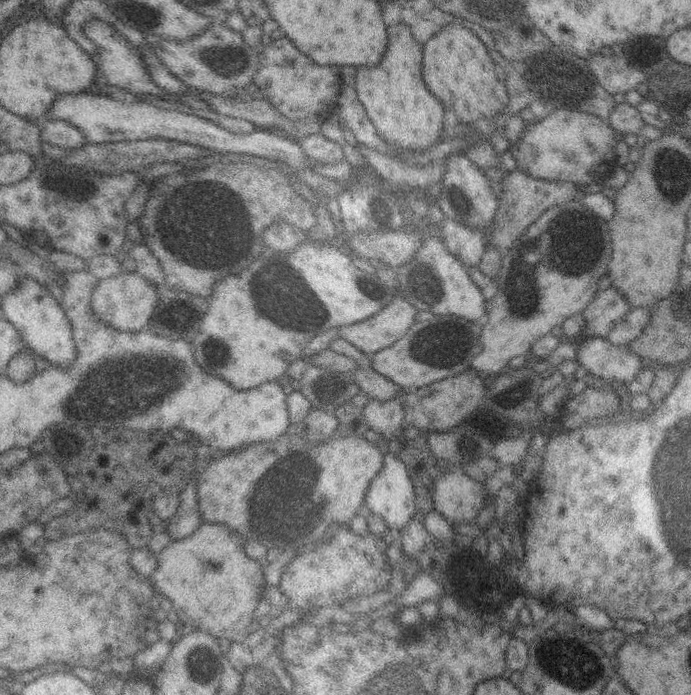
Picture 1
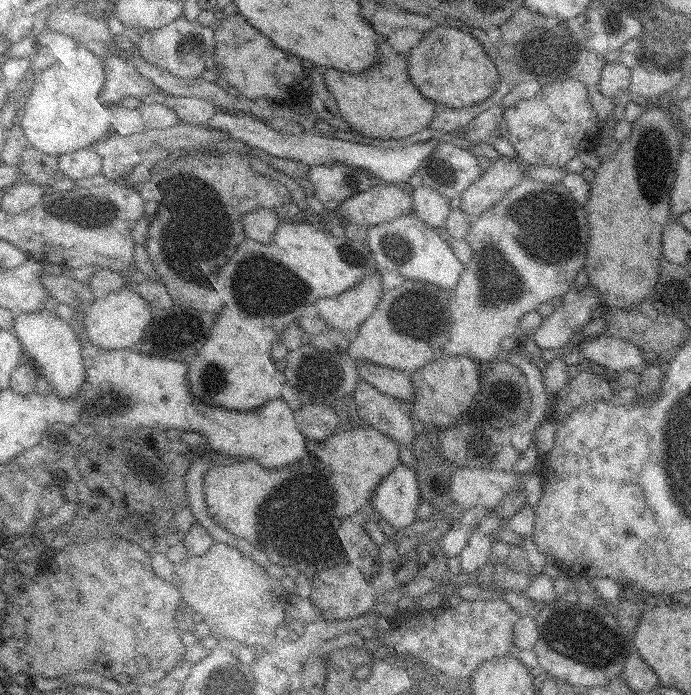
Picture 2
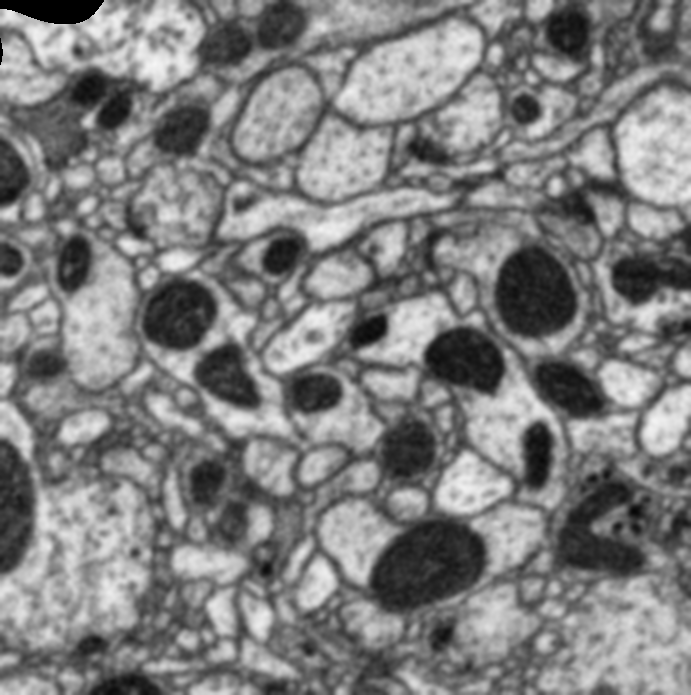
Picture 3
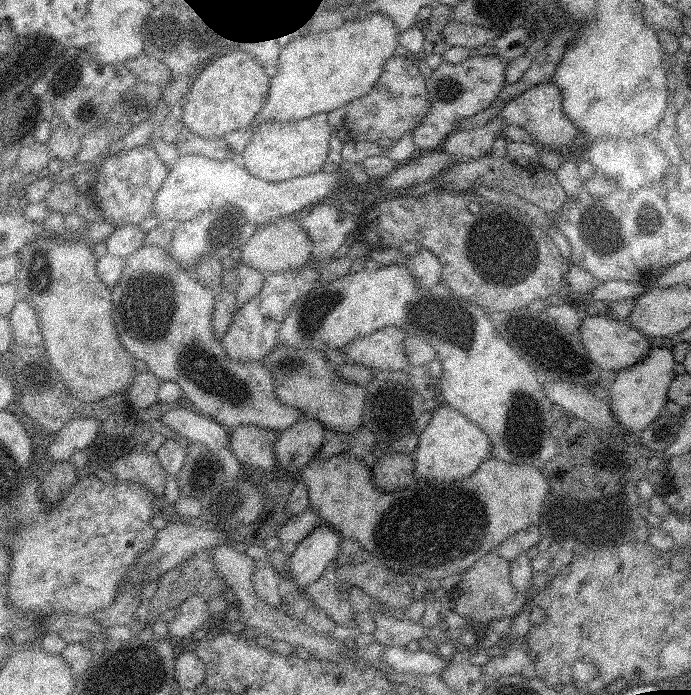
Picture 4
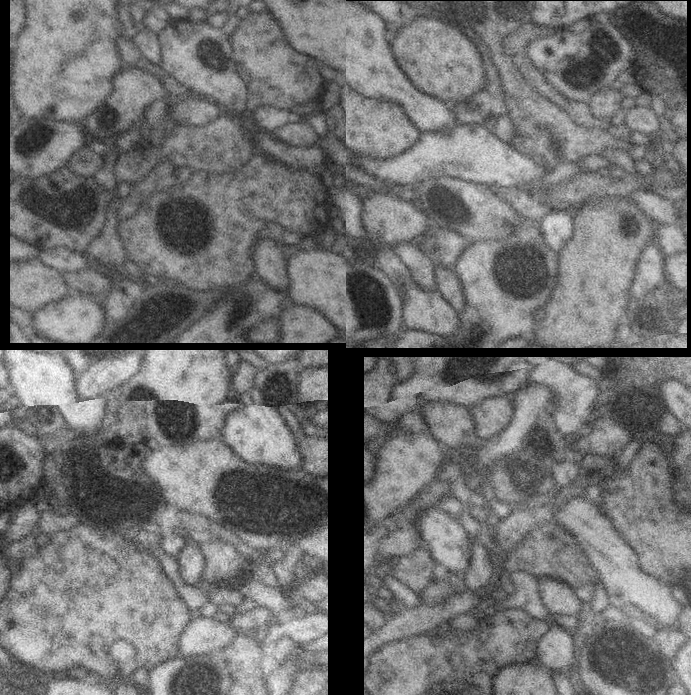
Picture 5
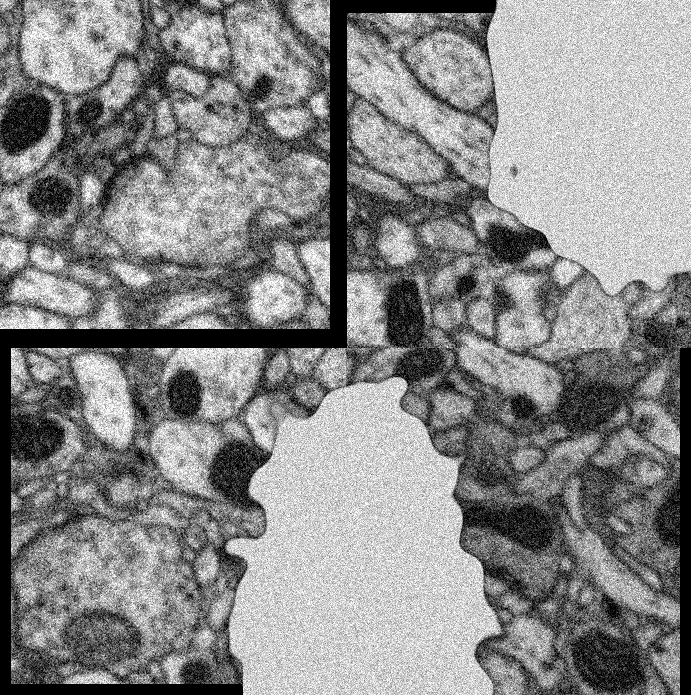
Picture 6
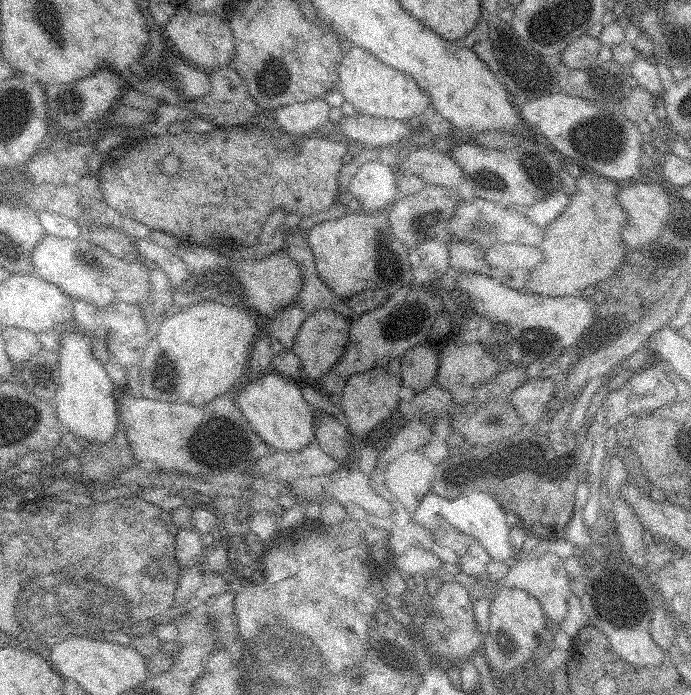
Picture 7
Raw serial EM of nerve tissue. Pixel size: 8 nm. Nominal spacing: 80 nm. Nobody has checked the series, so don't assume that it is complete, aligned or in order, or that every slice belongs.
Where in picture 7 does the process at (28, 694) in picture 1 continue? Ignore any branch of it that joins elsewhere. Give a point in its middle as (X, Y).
(106, 668)

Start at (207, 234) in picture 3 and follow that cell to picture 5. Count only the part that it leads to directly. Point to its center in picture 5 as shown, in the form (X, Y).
(540, 145)

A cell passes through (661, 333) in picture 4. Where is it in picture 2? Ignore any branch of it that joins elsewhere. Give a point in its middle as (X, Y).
(19, 289)

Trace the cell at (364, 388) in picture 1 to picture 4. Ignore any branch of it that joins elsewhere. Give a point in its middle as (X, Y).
(293, 448)

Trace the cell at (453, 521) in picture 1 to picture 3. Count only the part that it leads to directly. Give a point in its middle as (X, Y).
(184, 562)

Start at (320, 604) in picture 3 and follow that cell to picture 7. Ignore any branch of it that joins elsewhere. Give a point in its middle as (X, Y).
(470, 511)

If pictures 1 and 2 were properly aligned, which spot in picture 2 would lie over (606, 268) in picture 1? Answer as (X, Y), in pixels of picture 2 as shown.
(588, 256)

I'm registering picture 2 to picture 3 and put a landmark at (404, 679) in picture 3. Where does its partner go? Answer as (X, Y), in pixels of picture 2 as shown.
(313, 638)

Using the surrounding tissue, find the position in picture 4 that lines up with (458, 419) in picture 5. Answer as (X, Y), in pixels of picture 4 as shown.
(285, 445)

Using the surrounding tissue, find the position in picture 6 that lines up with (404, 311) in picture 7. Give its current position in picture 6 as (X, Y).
(409, 357)

